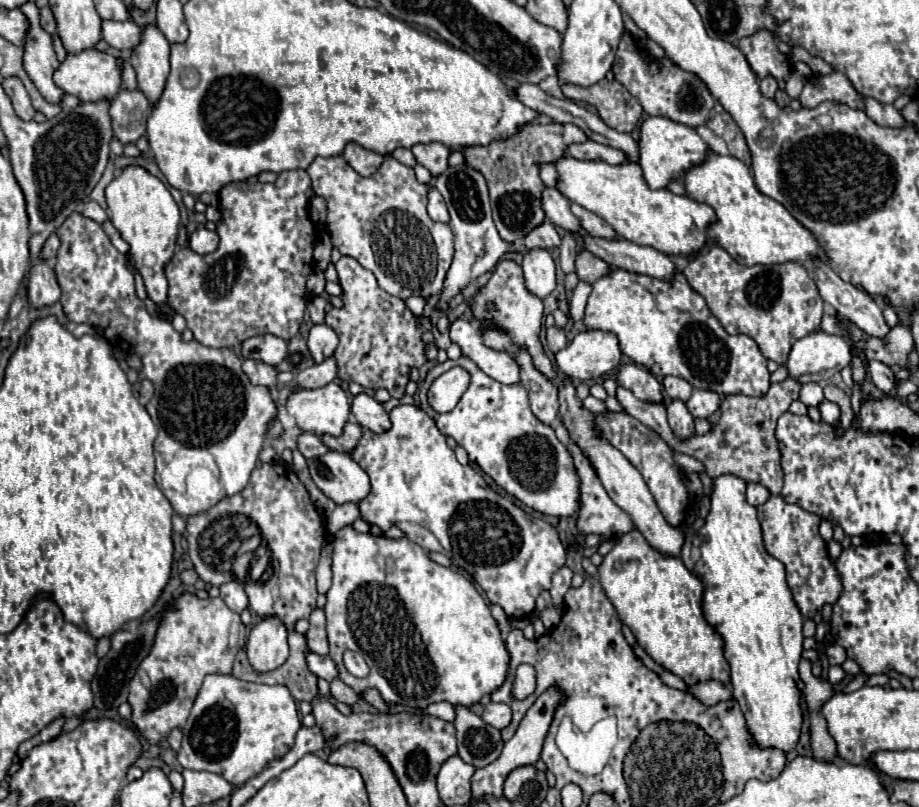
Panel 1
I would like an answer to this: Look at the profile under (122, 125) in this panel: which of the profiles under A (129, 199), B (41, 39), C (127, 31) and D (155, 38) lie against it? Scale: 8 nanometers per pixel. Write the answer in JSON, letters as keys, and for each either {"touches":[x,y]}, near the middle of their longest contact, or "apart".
{"A":"apart","B":"apart","C":"apart","D":{"touches":[145,96]}}

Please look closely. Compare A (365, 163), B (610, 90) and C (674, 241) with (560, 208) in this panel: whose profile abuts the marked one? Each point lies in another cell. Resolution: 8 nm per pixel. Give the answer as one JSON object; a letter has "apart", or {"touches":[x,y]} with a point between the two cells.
{"A":"apart","B":"apart","C":{"touches":[563,194]}}

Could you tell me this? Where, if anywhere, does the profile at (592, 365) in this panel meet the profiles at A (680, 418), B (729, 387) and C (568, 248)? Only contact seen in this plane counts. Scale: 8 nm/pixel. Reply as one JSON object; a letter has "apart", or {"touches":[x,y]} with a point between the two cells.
{"A":"apart","B":{"touches":[613,333]},"C":"apart"}

